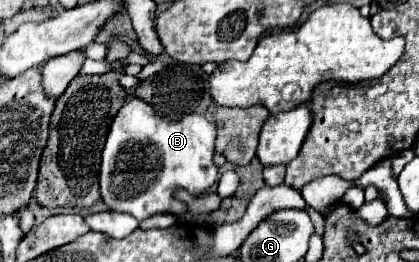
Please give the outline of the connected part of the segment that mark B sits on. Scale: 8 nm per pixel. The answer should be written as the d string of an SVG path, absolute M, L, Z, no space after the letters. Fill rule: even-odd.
M128 97L110 125L102 151L102 201L108 209L130 213L138 221L156 213L184 215L186 205L174 197L174 191L186 189L190 195L202 195L218 181L218 167L212 161L214 139L216 129L204 115L190 113L178 121L164 121L146 101Z

